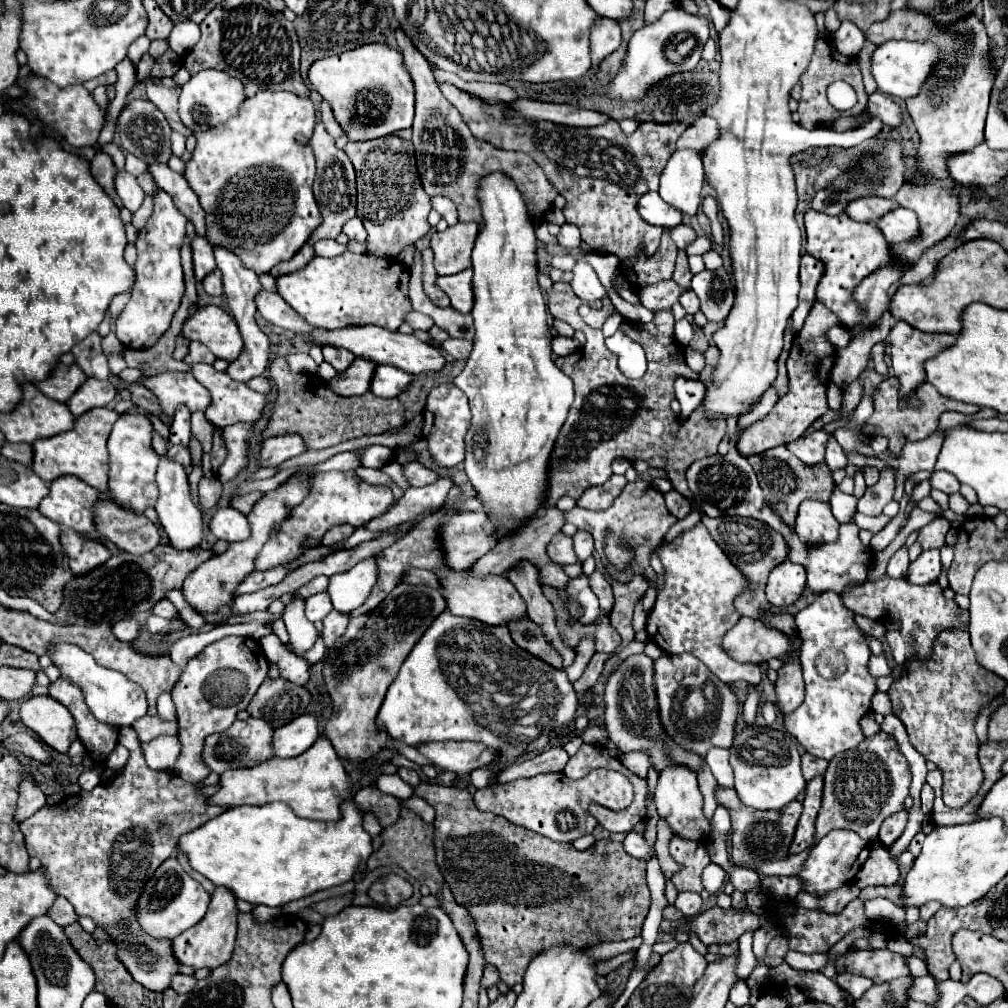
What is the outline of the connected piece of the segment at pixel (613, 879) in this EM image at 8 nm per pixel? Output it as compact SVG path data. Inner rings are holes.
M421 781L413 791L435 809L437 865L441 867L455 901L473 915L481 935L485 961L499 969L499 977L507 987L519 983L529 961L553 943L585 947L593 943L593 937L619 941L641 935L643 921L651 907L651 891L645 881L645 861L625 853L621 843L601 839L589 849L577 851L571 843L551 841L549 837L509 823L505 817L479 811L469 789L459 791L455 787Z

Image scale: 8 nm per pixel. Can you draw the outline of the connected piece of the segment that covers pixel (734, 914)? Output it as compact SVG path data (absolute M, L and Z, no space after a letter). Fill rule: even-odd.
M711 907L691 919L691 931L699 935L705 945L737 941L745 931L757 929L759 915L749 909L721 909Z

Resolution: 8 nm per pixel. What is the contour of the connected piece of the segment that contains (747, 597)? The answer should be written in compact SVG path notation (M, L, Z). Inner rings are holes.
M703 517L701 519L703 525L707 527L707 531L711 533L711 537L719 543L719 547L725 551L725 555L731 559L731 563L745 575L747 579L747 587L745 591L735 599L735 609L741 615L747 617L755 617L759 619L759 611L769 607L769 601L765 597L765 583L767 583L767 575L769 571L777 565L783 563L787 559L787 547L785 547L785 539L781 539L781 535L777 531L773 531L769 525L749 519L749 517Z

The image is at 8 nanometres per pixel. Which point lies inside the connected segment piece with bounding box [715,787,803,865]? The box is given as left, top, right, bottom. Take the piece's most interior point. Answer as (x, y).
(758, 836)

